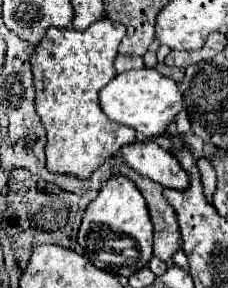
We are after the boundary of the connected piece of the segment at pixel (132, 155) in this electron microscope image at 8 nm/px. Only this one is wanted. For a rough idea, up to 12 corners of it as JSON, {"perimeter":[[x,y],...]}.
{"perimeter":[[156,142],[124,146],[122,158],[164,188],[186,190],[188,172]]}

